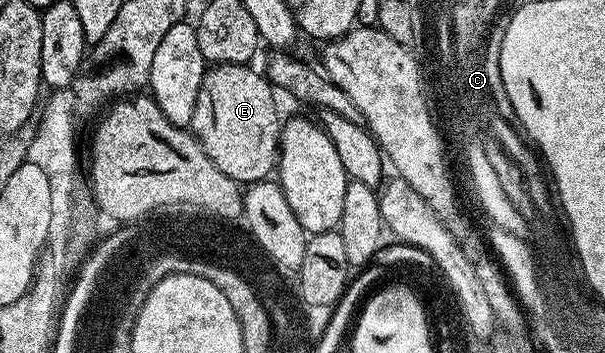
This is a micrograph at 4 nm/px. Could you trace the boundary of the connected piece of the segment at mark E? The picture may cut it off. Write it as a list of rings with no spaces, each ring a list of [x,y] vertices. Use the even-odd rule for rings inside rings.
[[[212,64],[205,69],[190,133],[210,160],[230,180],[241,184],[263,182],[277,169],[282,117],[276,111],[277,91],[260,70],[245,64]]]

